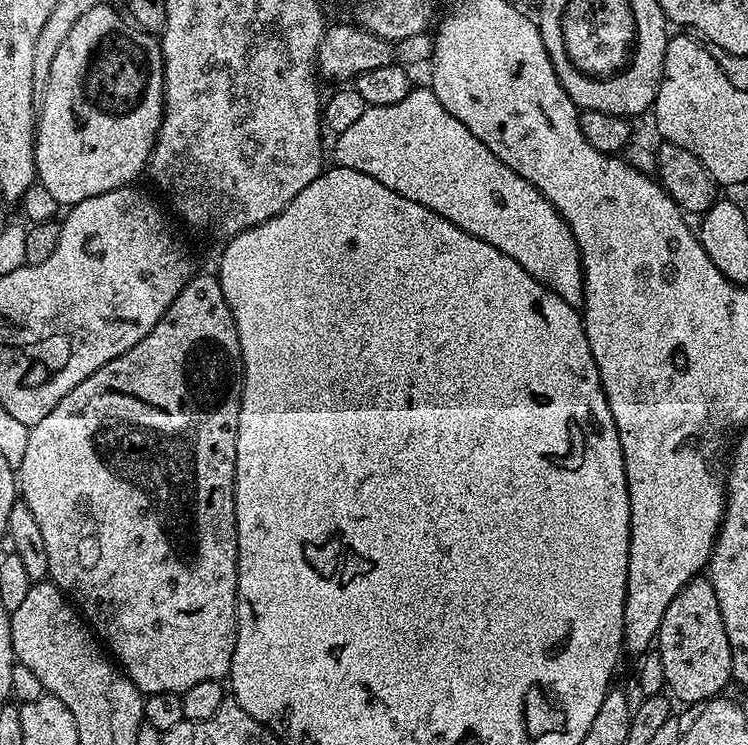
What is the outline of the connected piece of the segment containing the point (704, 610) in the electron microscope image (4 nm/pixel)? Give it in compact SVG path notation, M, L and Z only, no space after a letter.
M707 578L689 582L666 606L658 633L658 651L665 671L666 688L681 705L714 700L732 680L732 651L718 610L718 594Z

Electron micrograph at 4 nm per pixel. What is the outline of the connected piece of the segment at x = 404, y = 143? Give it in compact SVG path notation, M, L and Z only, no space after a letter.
M413 87L412 91L406 94L406 98L402 98L402 102L394 102L390 106L365 107L362 118L358 118L358 122L354 122L354 126L349 126L346 131L339 133L335 140L336 145L330 148L330 156L331 159L332 156L336 159L333 161L339 167L358 170L362 174L370 174L370 178L374 178L374 182L382 182L382 186L394 190L394 194L402 194L402 198L410 198L410 202L418 202L422 206L434 210L434 214L454 222L454 226L474 234L474 238L482 238L482 242L490 242L490 246L494 246L498 250L502 250L502 254L514 258L514 262L518 262L518 266L522 266L522 270L526 270L526 274L530 274L542 286L546 286L551 292L558 294L558 298L562 298L573 306L583 305L584 267L580 261L580 251L574 240L574 234L568 223L560 217L556 207L533 184L526 182L526 178L522 178L514 170L510 170L510 166L503 164L481 140L474 138L474 134L470 134L470 130L466 130L466 126L462 126L462 122L458 122L458 118L454 118L454 114L450 114L450 110L446 110L442 106L442 102L438 102L438 98L432 93L431 87Z

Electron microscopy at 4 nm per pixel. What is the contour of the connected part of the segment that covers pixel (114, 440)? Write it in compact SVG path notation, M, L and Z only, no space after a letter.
M196 274L182 290L182 294L178 294L178 298L174 298L174 302L170 302L170 310L166 310L166 314L162 314L158 326L154 326L154 330L150 330L150 334L146 334L146 338L142 338L142 342L138 342L126 354L106 362L106 366L94 370L94 374L90 374L90 378L86 378L86 382L78 382L78 386L74 386L74 390L70 390L70 394L66 394L66 398L62 398L62 402L58 402L58 406L54 406L54 410L50 410L50 414L46 414L46 418L42 418L42 422L33 424L28 429L26 454L23 455L18 467L18 492L26 502L26 506L30 506L34 519L38 521L38 527L42 529L42 538L46 542L46 554L50 557L48 575L52 583L57 584L70 597L73 605L82 613L93 633L106 645L107 651L114 657L115 663L119 665L124 675L129 676L144 694L150 692L179 692L182 694L198 682L223 681L232 671L232 659L236 645L236 439L238 438L238 414L240 413L240 386L243 383L244 363L240 357L240 339L232 311L226 302L226 294L222 294L222 286L215 275L200 276L200 274Z

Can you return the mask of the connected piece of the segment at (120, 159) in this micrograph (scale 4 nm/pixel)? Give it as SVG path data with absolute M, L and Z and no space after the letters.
M96 3L70 27L66 40L54 55L49 81L38 100L36 174L38 183L50 190L60 206L71 206L110 190L129 187L135 181L132 179L147 169L164 117L163 56L159 39L133 26L108 4Z

